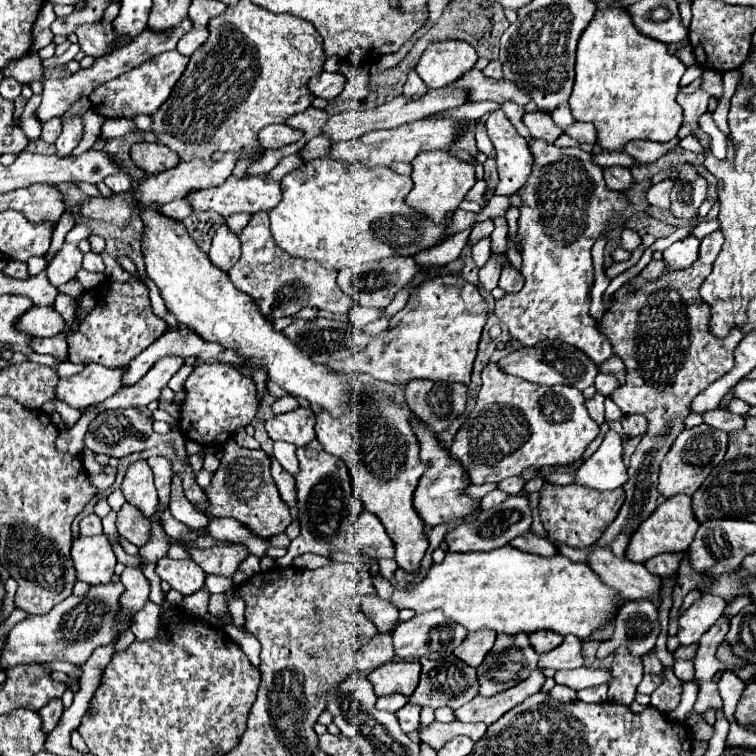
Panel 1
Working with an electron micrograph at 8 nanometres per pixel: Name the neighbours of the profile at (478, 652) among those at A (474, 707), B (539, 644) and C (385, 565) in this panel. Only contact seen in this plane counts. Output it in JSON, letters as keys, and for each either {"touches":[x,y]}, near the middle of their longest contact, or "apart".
{"A":"apart","B":"apart","C":"apart"}

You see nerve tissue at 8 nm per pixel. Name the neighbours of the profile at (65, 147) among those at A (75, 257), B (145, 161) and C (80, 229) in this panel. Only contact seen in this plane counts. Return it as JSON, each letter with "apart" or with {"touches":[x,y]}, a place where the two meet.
{"A":"apart","B":"apart","C":"apart"}

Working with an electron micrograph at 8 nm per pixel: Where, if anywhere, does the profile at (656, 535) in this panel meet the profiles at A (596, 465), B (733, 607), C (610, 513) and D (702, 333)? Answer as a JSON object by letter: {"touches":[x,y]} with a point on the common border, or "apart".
{"A":"apart","B":"apart","C":"apart","D":{"touches":[640,526]}}

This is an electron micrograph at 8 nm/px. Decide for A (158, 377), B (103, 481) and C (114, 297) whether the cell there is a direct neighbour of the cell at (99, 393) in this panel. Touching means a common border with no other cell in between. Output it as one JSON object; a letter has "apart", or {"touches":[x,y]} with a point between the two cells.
{"A":{"touches":[104,400]},"B":"apart","C":{"touches":[105,365]}}

